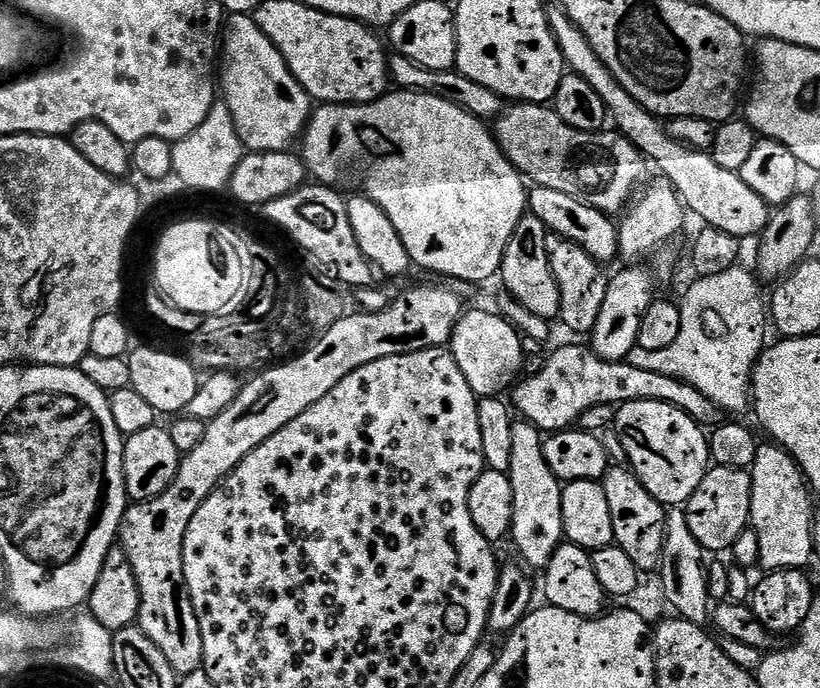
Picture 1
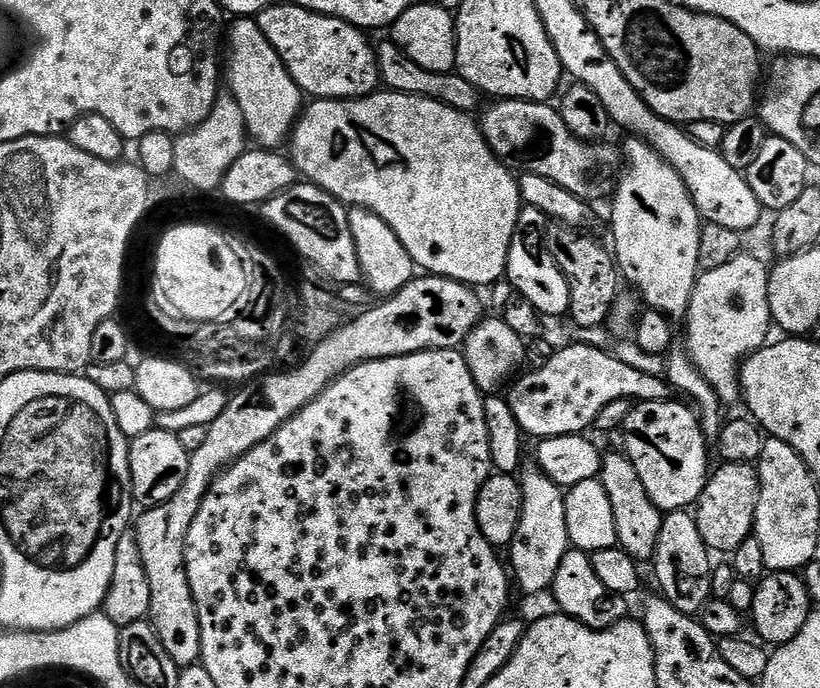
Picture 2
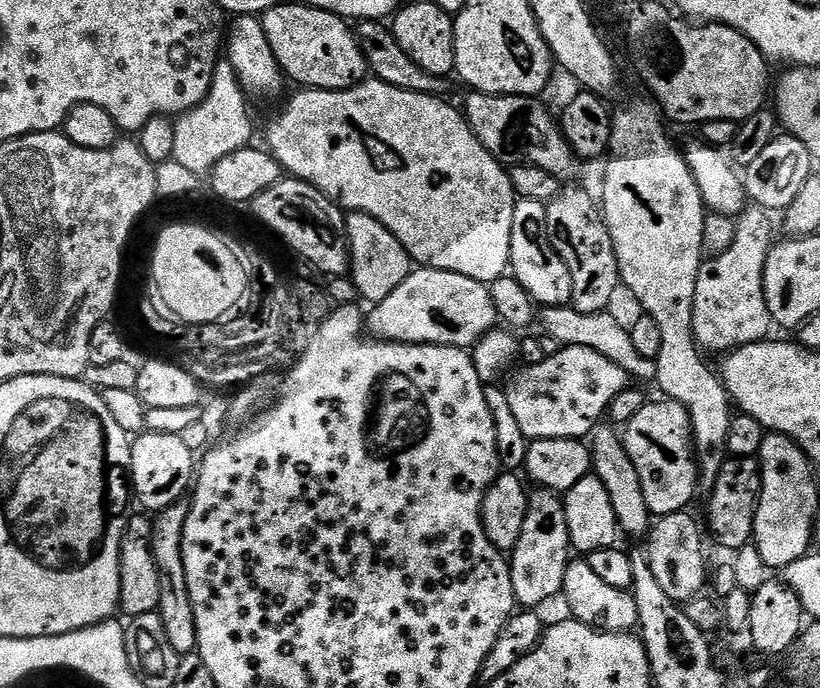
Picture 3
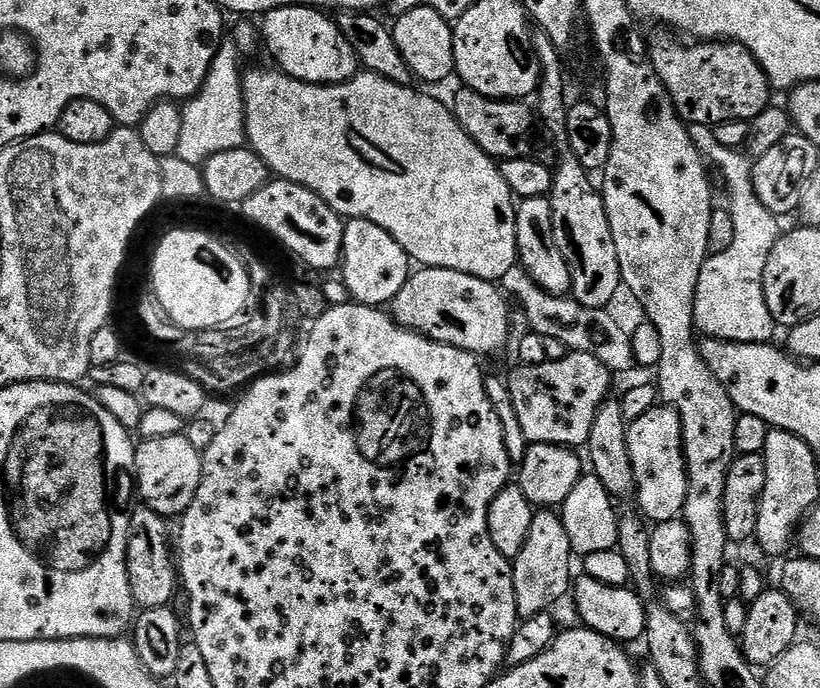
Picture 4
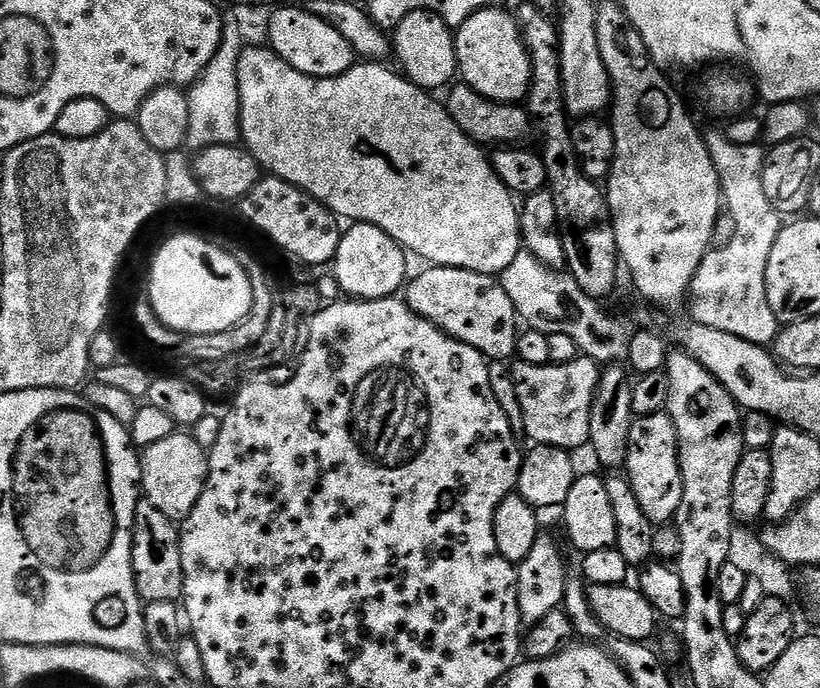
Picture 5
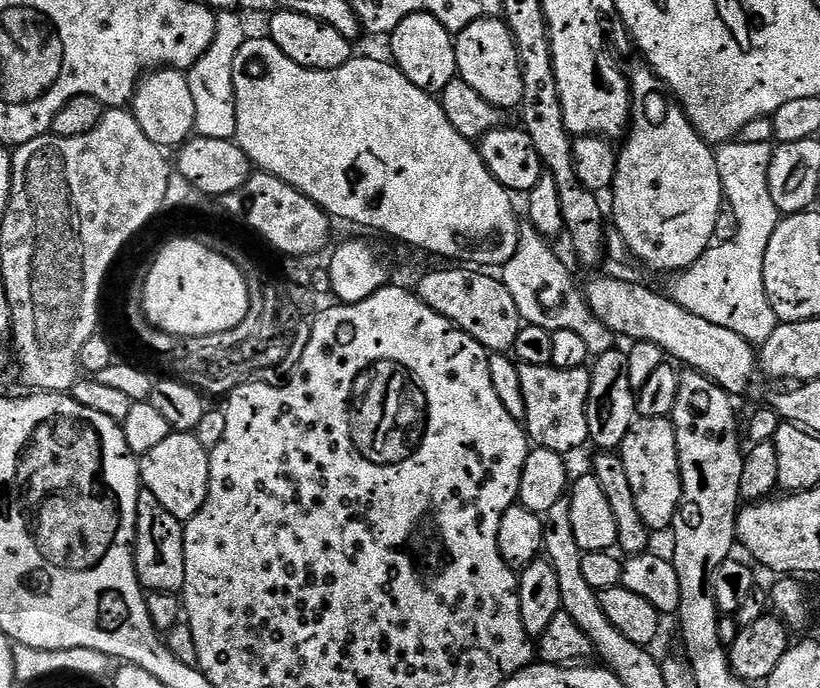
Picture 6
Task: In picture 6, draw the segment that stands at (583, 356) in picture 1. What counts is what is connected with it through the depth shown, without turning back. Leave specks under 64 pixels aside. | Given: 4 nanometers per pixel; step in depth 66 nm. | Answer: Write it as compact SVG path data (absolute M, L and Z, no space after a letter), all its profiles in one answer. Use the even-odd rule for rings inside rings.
M552 364L519 365L522 378L522 398L526 398L526 418L523 423L533 445L569 454L589 443L588 395L591 371L587 367L560 369Z

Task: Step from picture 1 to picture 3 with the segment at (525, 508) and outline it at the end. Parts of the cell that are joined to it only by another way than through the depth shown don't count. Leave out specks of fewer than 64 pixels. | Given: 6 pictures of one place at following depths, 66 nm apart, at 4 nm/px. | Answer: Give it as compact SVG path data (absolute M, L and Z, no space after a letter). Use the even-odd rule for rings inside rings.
M536 490L529 495L526 522L522 522L522 534L510 553L514 600L521 609L536 610L547 600L561 595L564 590L566 570L570 563L570 530L566 530L564 501L557 493Z

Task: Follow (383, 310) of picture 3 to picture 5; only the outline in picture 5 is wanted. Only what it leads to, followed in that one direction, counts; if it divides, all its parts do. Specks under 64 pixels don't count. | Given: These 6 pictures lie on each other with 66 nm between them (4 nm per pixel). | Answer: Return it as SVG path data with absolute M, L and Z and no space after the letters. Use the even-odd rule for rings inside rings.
M428 266L421 276L415 276L407 281L406 302L420 316L425 316L463 344L479 349L489 361L504 362L507 356L517 355L516 344L522 328L516 306L495 275L465 268Z

